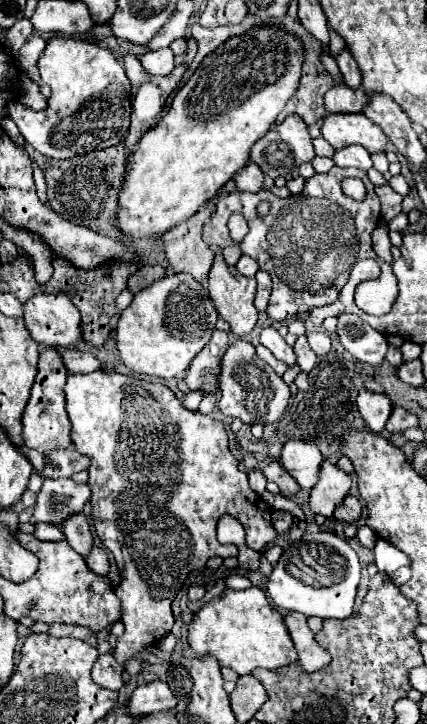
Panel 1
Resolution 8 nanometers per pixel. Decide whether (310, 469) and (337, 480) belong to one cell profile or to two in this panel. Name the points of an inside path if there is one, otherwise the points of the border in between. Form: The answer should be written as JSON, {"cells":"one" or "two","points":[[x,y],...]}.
{"cells":"two","points":[[310,493],[310,490],[318,484],[320,468],[325,459]]}

